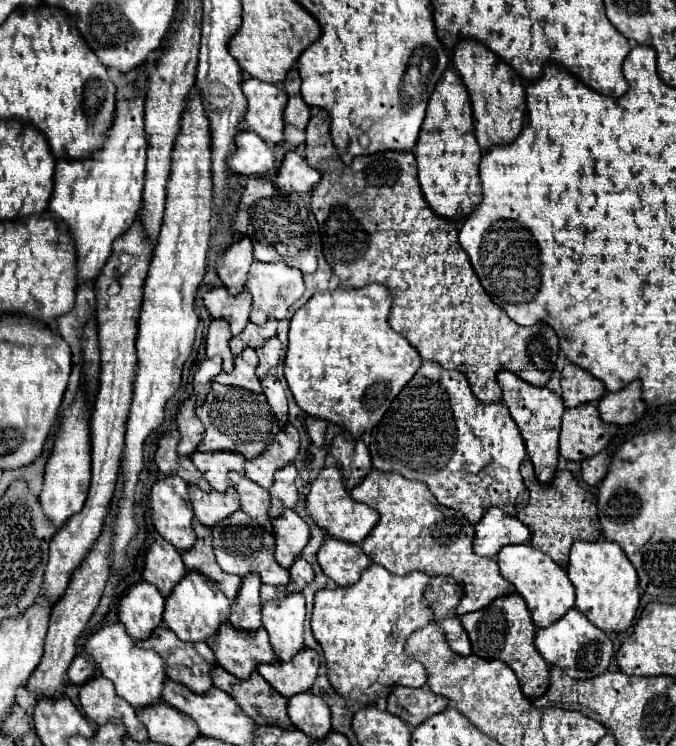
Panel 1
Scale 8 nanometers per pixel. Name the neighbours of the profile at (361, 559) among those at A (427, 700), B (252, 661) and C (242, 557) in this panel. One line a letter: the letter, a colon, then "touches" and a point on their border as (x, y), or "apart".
A: apart
B: apart
C: apart

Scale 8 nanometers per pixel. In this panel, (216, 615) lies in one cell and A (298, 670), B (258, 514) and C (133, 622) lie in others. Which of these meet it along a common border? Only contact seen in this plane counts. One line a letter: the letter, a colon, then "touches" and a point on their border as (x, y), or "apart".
A: apart
B: apart
C: touches (163, 611)

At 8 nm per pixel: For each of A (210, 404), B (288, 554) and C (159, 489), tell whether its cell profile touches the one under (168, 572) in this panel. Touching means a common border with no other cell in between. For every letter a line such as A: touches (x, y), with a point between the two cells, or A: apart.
A: apart
B: apart
C: touches (169, 542)

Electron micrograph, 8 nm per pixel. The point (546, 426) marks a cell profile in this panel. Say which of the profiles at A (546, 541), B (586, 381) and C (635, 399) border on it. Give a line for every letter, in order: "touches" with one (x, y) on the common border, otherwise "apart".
A: touches (535, 473)
B: touches (562, 401)
C: apart

